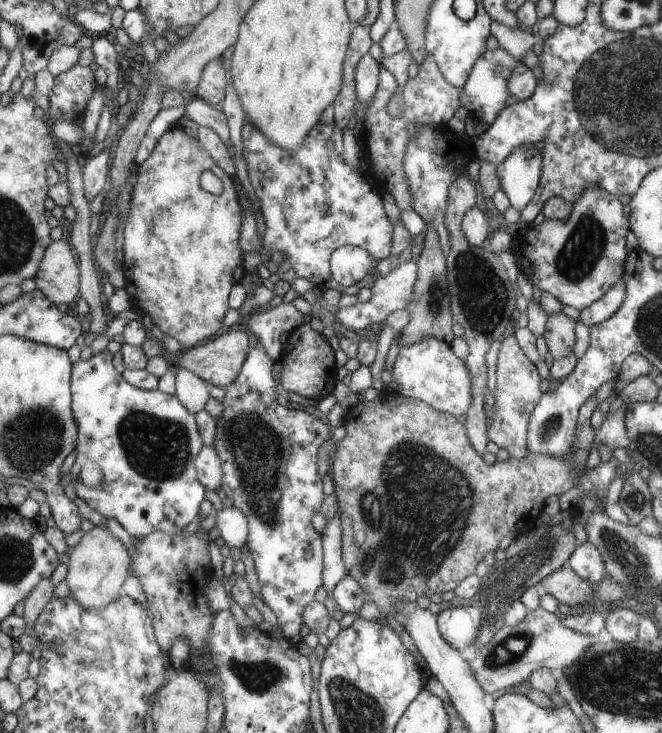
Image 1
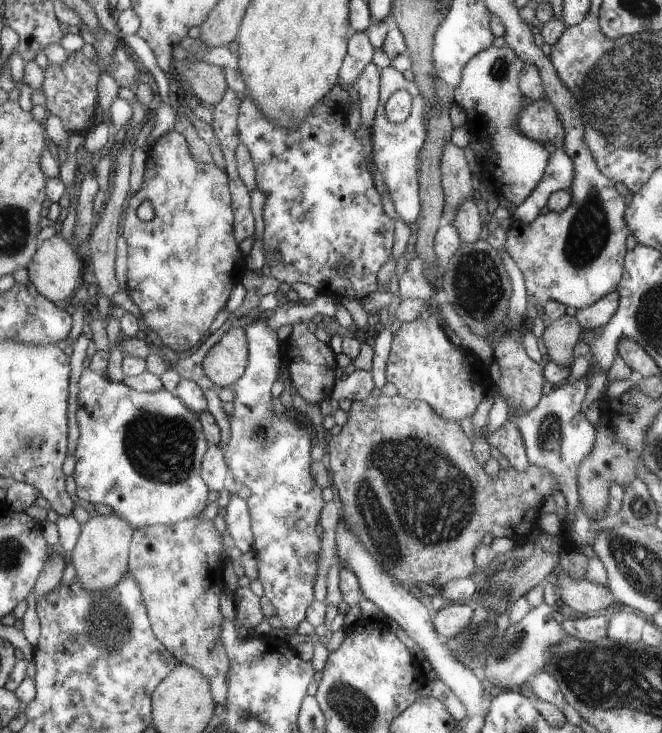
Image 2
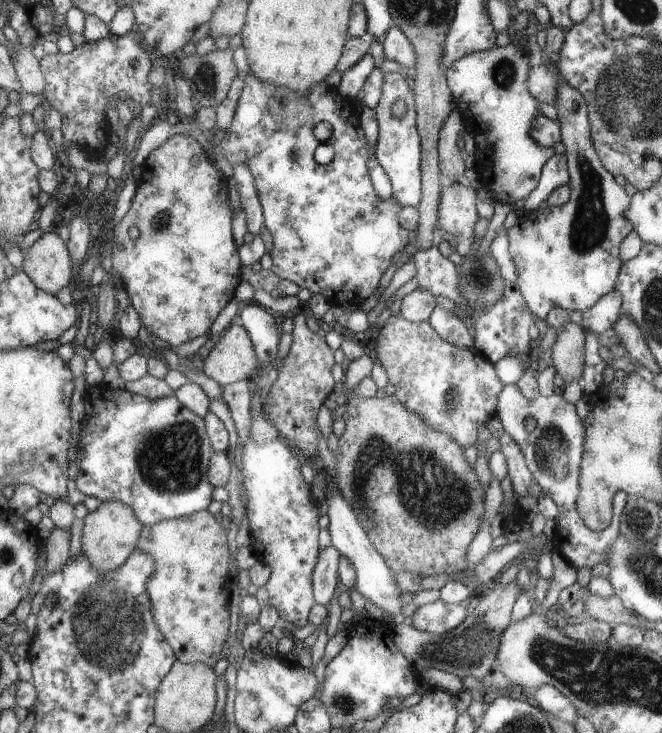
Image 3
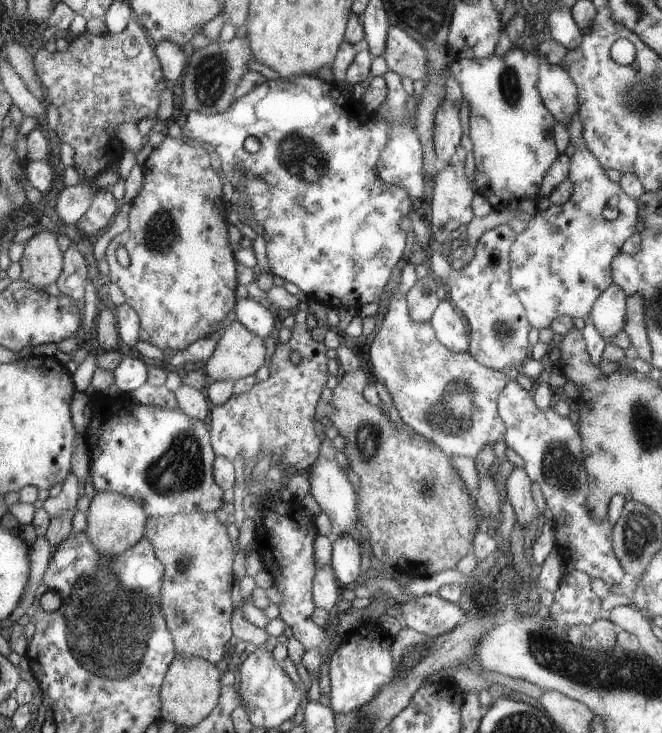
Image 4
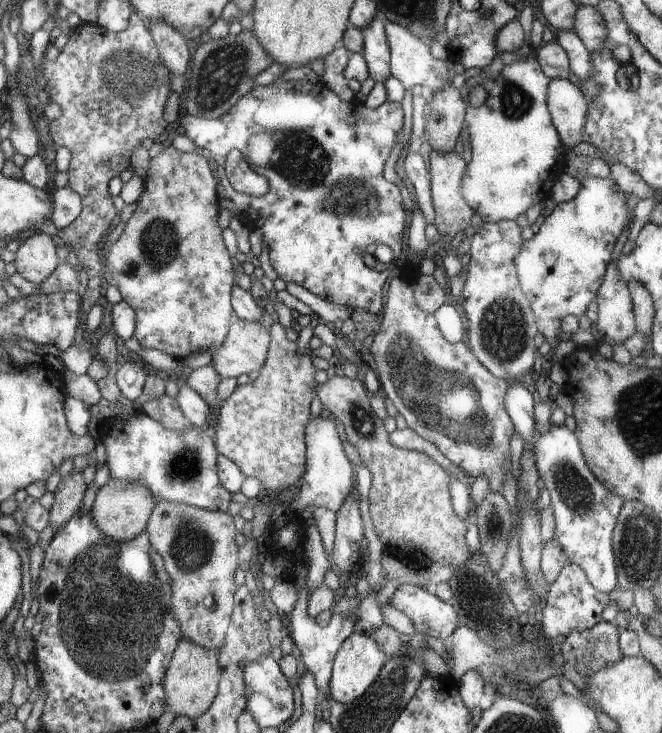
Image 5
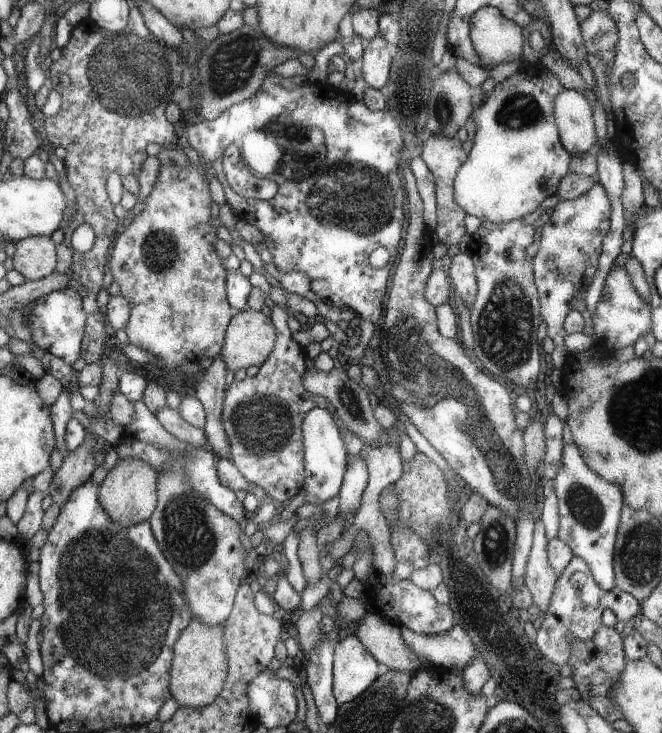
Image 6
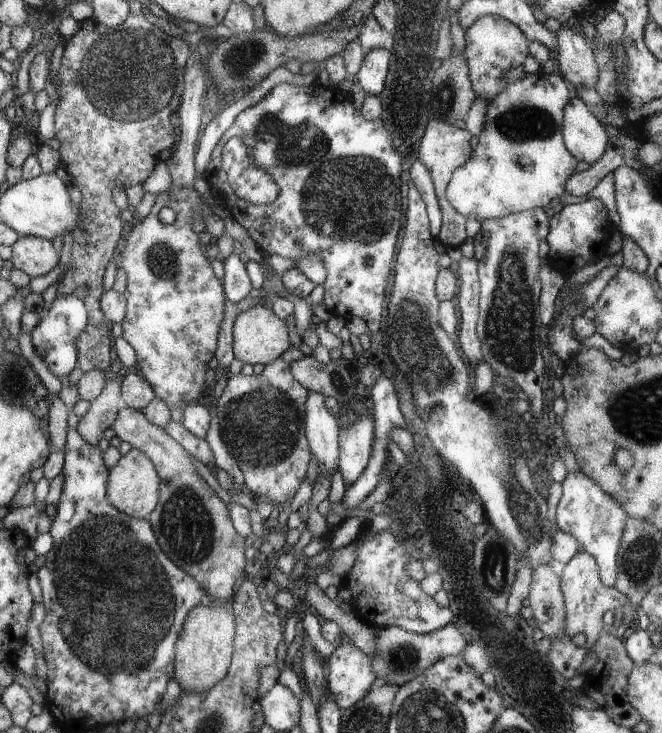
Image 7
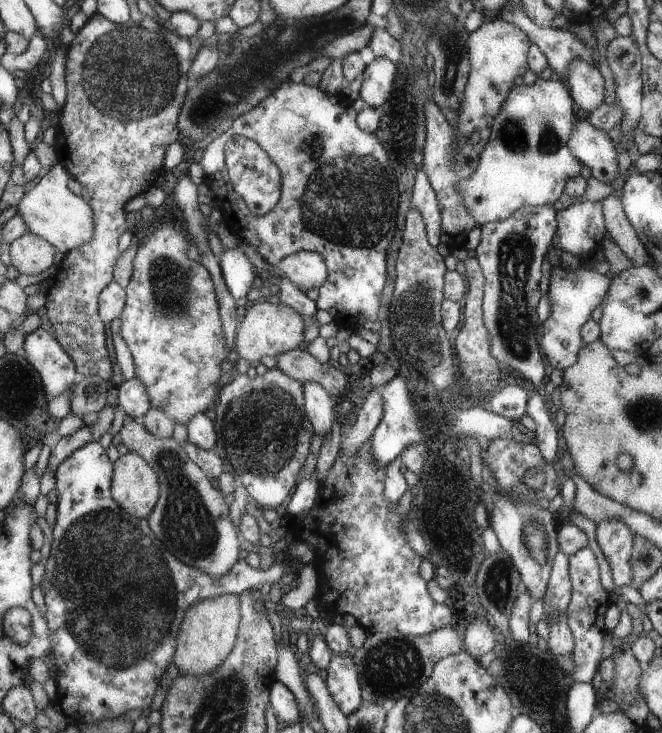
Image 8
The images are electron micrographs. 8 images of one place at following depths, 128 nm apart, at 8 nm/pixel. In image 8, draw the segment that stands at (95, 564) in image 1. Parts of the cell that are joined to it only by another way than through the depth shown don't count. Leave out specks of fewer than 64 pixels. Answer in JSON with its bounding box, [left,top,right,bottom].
[111,451,161,520]

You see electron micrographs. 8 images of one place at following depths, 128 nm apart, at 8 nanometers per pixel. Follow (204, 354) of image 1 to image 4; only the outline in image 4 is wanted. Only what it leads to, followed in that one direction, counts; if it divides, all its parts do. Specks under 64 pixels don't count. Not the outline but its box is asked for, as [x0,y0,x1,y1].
[201,320,265,381]

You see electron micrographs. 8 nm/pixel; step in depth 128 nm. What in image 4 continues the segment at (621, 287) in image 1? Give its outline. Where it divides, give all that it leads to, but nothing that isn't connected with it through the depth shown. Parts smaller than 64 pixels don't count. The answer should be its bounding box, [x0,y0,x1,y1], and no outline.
[587,282,626,342]

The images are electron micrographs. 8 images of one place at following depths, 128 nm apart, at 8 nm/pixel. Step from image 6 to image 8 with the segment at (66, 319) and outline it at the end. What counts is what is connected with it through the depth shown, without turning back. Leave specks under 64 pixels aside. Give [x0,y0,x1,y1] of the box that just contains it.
[23,328,80,400]

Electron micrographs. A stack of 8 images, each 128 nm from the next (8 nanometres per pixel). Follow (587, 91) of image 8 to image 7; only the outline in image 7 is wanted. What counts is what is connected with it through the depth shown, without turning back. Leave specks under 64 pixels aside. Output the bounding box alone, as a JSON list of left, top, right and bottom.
[555,24,598,89]

